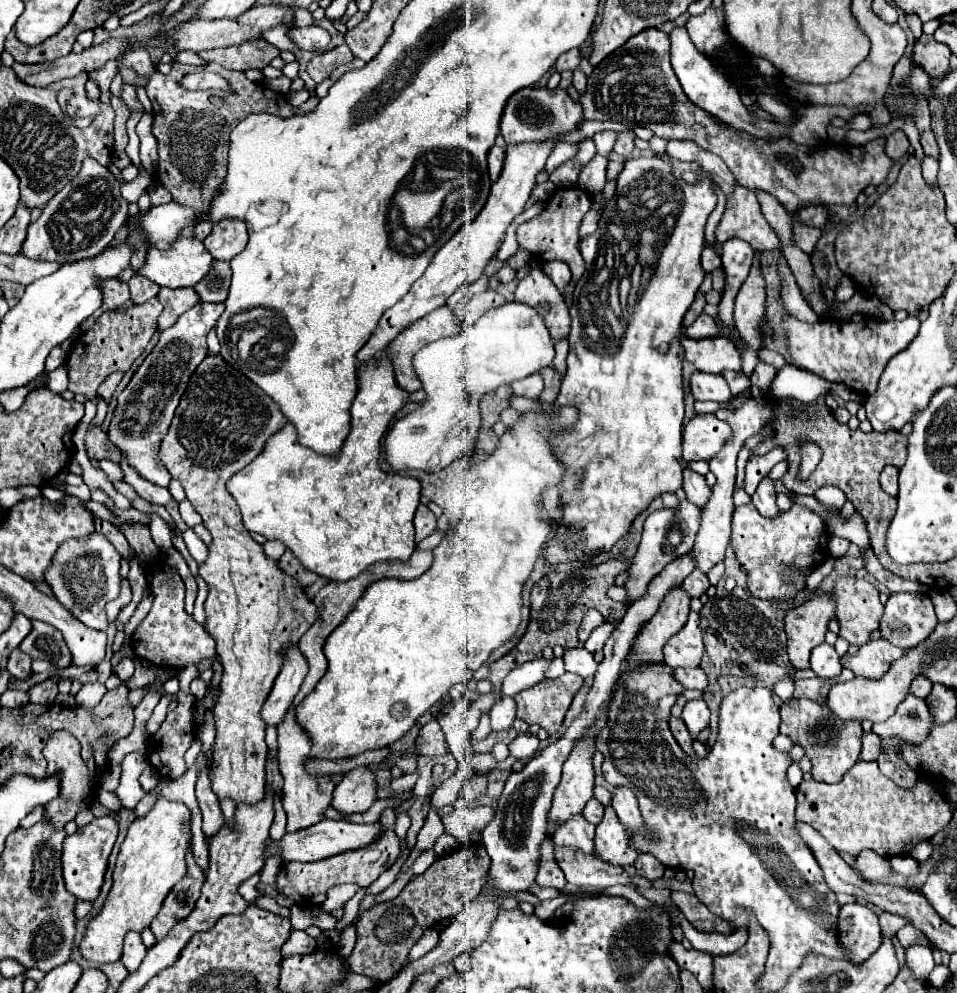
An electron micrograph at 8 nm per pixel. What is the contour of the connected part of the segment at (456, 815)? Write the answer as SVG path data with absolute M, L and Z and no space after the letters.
M490 806L478 808L456 808L452 814L444 816L446 834L452 834L460 844L476 844L480 842L482 830L492 820L494 810Z

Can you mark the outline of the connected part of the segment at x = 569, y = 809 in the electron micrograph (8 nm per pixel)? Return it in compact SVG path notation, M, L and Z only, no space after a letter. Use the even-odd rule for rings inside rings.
M606 712L600 716L600 720L596 720L596 724L588 730L588 736L584 740L580 740L580 744L576 744L576 748L572 750L572 756L564 762L562 780L560 780L556 792L554 792L552 808L550 808L550 814L548 814L548 820L556 822L556 824L564 824L572 816L580 814L586 800L592 798L592 788L594 788L594 768L592 768L594 744L592 744L592 736L596 736L596 732L600 732L600 728L604 728L604 716L606 716Z

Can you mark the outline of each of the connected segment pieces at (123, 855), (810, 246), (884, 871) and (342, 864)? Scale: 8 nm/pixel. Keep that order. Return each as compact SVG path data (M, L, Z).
M158 800L142 820L130 824L112 874L114 884L104 900L102 910L90 920L80 942L80 954L86 960L98 964L116 962L120 960L124 936L130 930L142 932L150 928L150 922L158 914L164 896L186 872L184 854L190 838L190 812L182 802Z
M794 213L791 214L791 220L792 242L794 242L794 246L798 246L798 248L804 250L806 254L810 254L810 252L814 250L814 246L816 246L816 242L818 242L818 238L820 238L822 232L820 232L818 228L814 228L814 226L802 224Z
M860 852L856 858L854 858L854 870L858 872L858 876L866 882L872 882L872 880L878 880L882 876L888 876L892 874L890 870L890 864L886 858L878 856L876 852Z
M384 810L382 818L380 818L380 824L384 824L384 836L380 836L380 840L376 840L376 844L370 844L368 848L362 848L362 850L356 850L356 852L344 852L340 856L332 856L328 860L318 860L318 862L310 862L310 864L302 864L302 862L282 864L282 868L278 872L278 878L276 878L278 892L284 894L286 898L290 898L294 904L310 908L310 906L320 906L326 900L328 888L332 888L336 884L352 882L352 884L358 884L360 888L370 886L400 856L400 842L394 834L396 812L394 810Z

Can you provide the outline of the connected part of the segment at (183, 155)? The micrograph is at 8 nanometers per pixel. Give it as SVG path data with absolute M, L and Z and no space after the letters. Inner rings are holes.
M136 50L136 52L130 52L128 56L124 56L122 64L128 66L128 68L132 68L132 70L138 72L138 74L150 76L150 82L146 84L146 92L148 92L150 102L152 102L152 108L154 108L152 134L154 134L154 138L158 140L158 154L160 154L160 158L158 158L158 170L156 170L156 182L158 182L160 186L164 186L164 188L172 194L172 200L174 200L176 204L186 206L186 208L194 208L194 210L202 210L202 212L210 206L212 198L218 194L218 190L220 190L220 186L222 186L222 182L224 182L224 178L226 178L226 158L228 158L228 146L230 146L230 132L236 128L238 122L242 122L248 114L262 114L262 112L274 114L274 116L280 116L280 118L292 118L292 116L296 116L296 114L308 114L308 112L312 112L312 110L318 106L318 102L320 102L316 96L310 96L310 98L302 104L302 108L296 108L296 110L294 110L294 108L288 104L288 100L286 100L284 94L276 94L276 92L272 92L270 88L264 88L264 86L248 80L242 72L238 72L238 70L228 70L228 68L224 68L224 66L220 66L220 64L206 64L206 66L202 66L202 68L194 68L194 66L186 66L186 64L180 64L180 62L174 62L174 70L172 70L168 76L164 76L164 74L160 74L156 68L152 68L150 56L148 56L146 50L144 50L144 52L138 52L138 50ZM196 70L208 70L208 72L220 74L222 78L226 78L226 80L232 84L232 88L234 88L236 92L230 96L230 100L224 100L224 104L214 104L210 98L212 98L212 96L218 96L218 94L222 94L222 92L216 92L216 90L188 92L188 90L180 88L178 82L182 80L182 76L186 76L188 72L196 72Z

